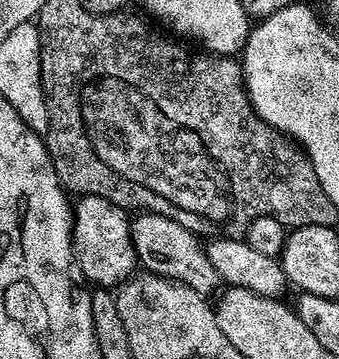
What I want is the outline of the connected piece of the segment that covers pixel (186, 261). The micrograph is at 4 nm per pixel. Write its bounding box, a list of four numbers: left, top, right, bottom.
[130,213,217,296]

